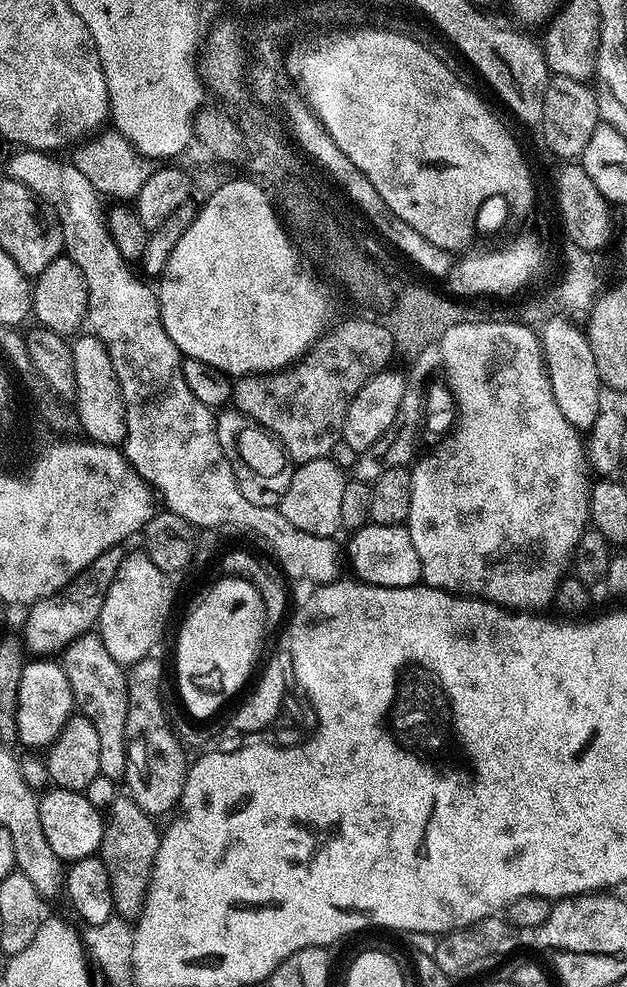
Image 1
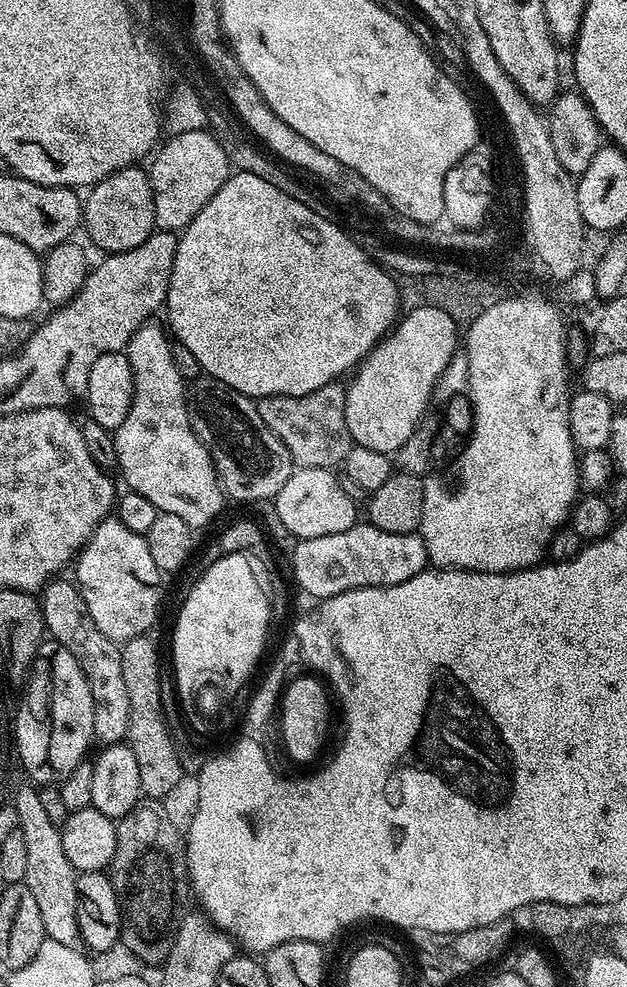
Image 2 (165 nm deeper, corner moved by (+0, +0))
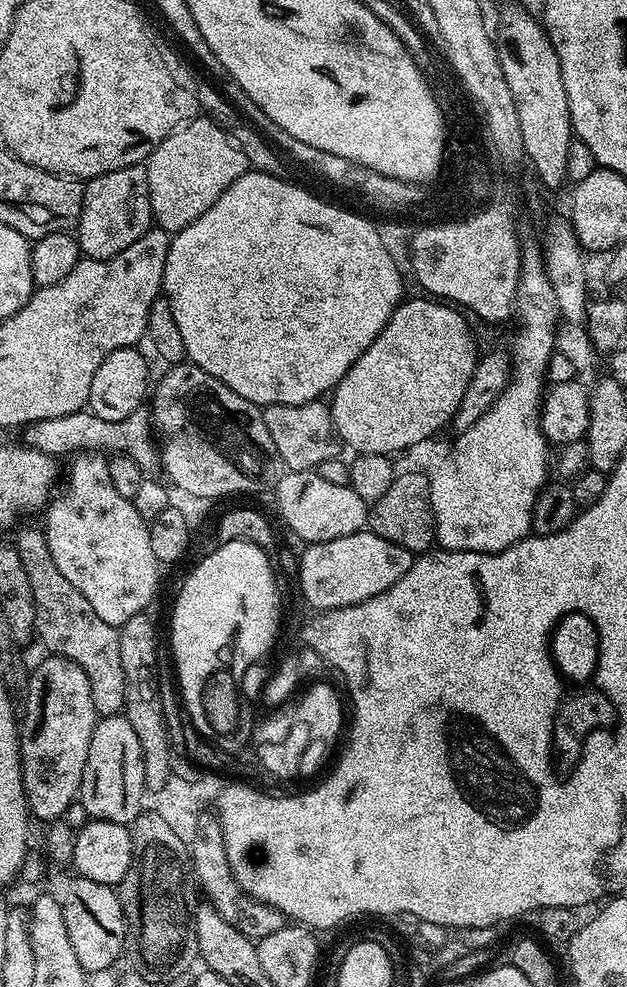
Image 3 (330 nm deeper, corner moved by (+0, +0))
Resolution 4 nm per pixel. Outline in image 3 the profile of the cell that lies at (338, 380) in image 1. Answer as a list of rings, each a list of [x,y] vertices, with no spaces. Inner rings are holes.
[[[323,399],[305,404],[270,404],[263,409],[263,414],[266,430],[287,471],[310,472],[320,462],[341,455],[342,441],[336,434],[331,407]]]

